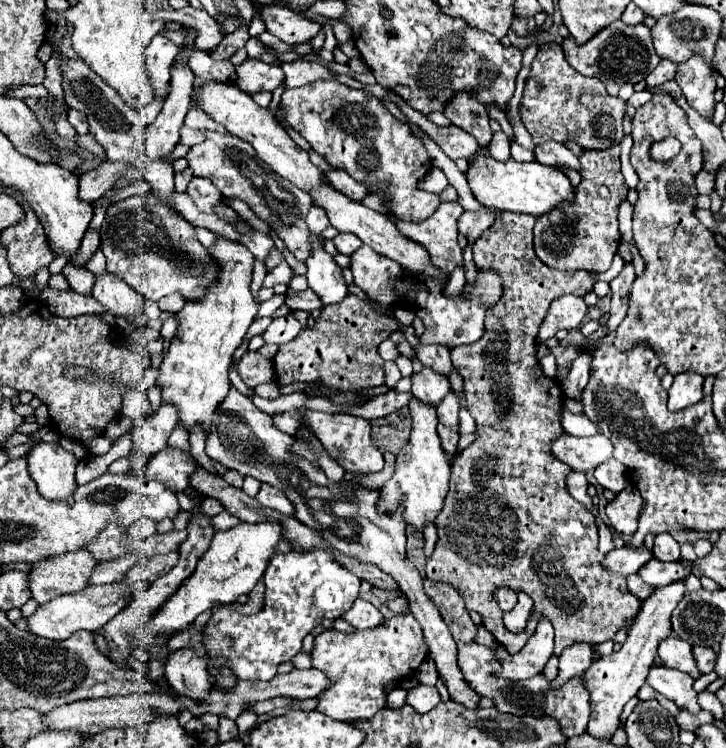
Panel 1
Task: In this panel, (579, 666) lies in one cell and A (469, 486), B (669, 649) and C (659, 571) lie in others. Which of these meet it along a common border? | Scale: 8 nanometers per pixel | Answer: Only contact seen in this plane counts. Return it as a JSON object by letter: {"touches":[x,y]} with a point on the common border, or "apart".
{"A":{"touches":[574,643]},"B":"apart","C":"apart"}

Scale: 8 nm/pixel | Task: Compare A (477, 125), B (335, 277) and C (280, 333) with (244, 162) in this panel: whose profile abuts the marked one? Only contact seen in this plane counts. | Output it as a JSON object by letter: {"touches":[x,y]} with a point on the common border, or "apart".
{"A":"apart","B":{"touches":[310,247]},"C":"apart"}

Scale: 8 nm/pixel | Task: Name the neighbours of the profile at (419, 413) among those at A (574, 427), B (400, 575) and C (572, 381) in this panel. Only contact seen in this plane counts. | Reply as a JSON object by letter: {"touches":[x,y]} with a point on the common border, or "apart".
{"A":"apart","B":{"touches":[393,508]},"C":"apart"}

